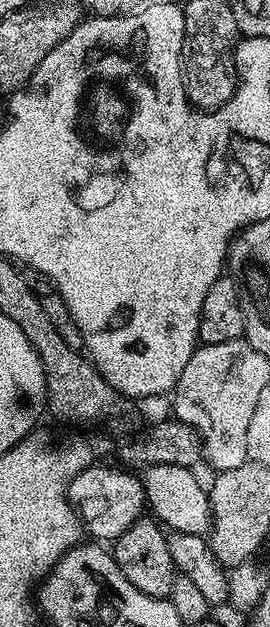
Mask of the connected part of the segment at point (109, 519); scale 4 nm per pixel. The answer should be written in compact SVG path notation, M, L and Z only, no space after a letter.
M85 468L76 474L76 478L72 478L66 495L78 513L83 529L89 535L91 532L95 536L91 537L98 542L117 540L120 534L124 534L124 530L128 530L128 526L132 526L132 522L143 519L142 510L147 507L146 490L141 479L133 471L118 468Z

